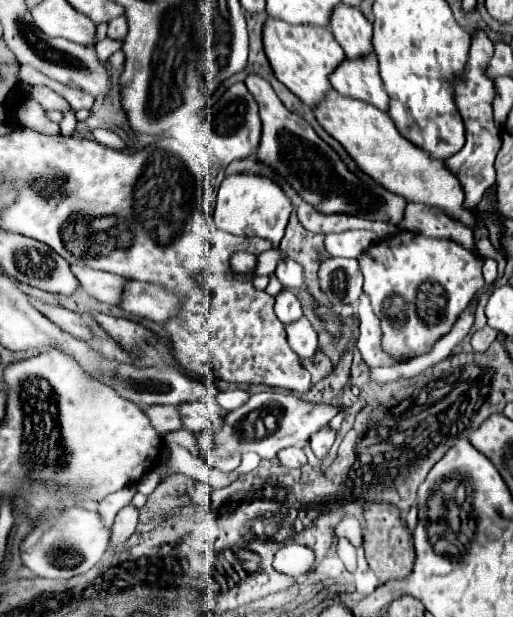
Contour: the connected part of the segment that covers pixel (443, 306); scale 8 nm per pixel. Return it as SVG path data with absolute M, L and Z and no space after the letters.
M402 230L390 236L390 240L382 240L376 246L372 246L366 254L358 256L358 260L360 270L364 274L364 292L372 300L374 314L380 318L382 350L396 362L428 354L434 348L434 344L452 330L460 314L470 304L472 296L484 286L482 278L484 256L478 252L474 254L470 250L464 250L458 242L446 238L426 238L422 234Z

